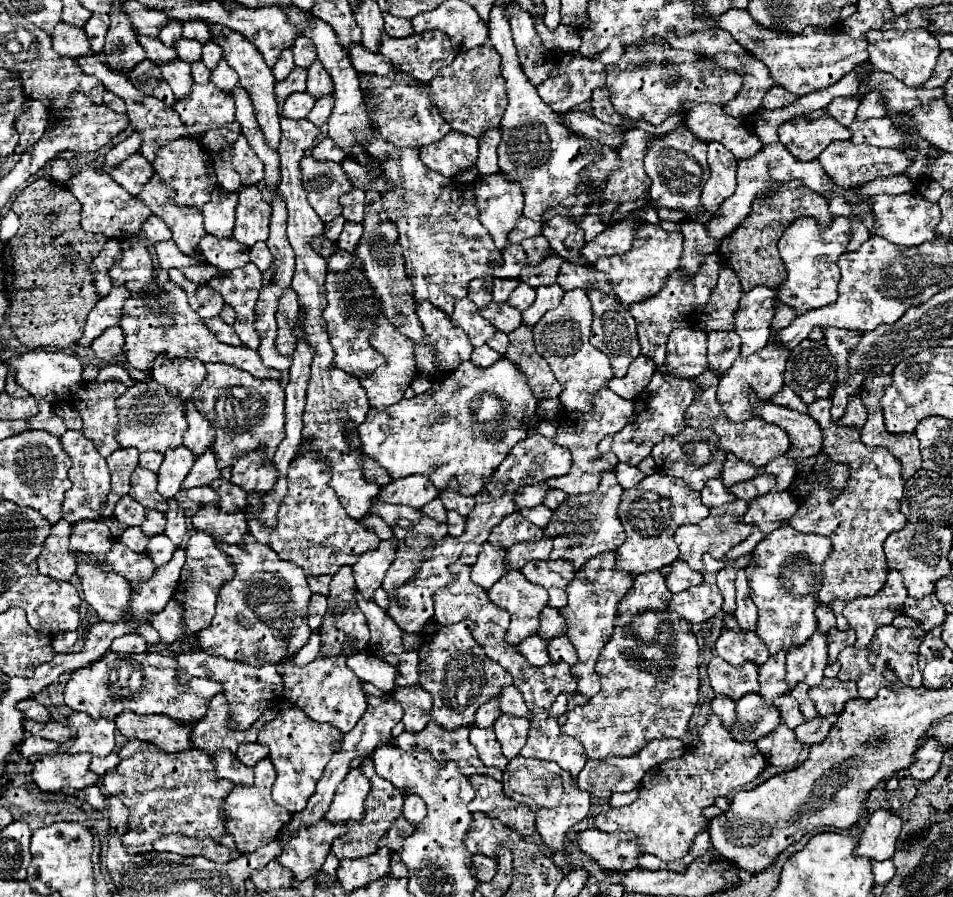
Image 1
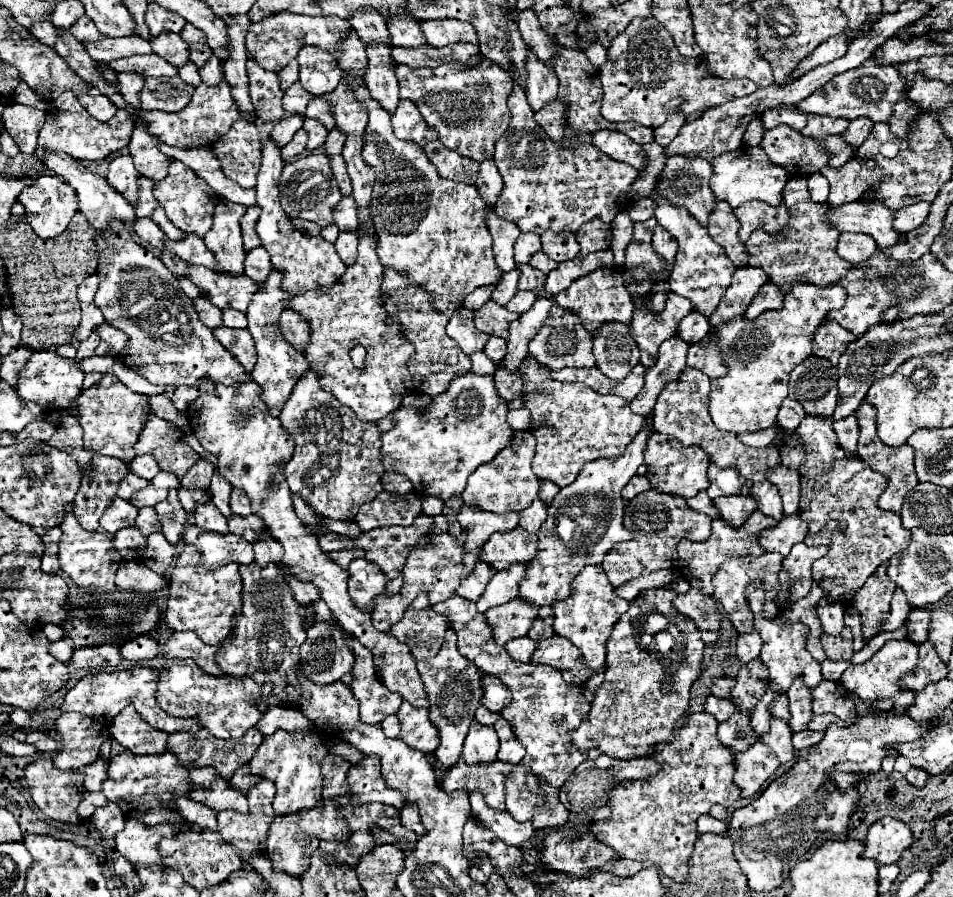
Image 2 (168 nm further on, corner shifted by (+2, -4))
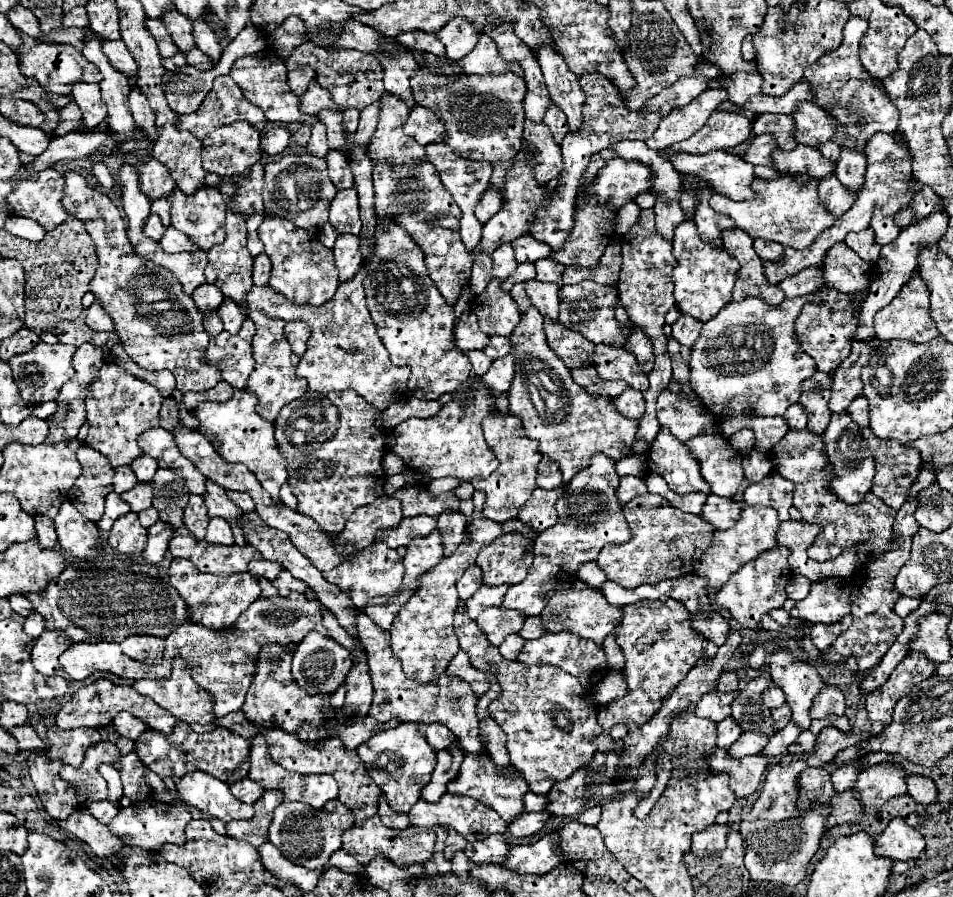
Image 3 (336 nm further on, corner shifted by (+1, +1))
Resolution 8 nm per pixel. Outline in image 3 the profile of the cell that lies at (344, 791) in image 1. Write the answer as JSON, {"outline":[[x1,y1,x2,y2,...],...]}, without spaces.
{"outline":[[399,724,393,730,375,734,369,742,357,748,359,758,363,760,369,776,387,796,387,802,397,812,409,812,411,806,419,800,421,788,431,780,435,770,435,750,429,746,425,736,419,732,417,724]]}

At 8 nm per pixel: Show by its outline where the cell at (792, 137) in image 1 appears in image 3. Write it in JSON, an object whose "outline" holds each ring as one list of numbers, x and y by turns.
{"outline":[[763,134,763,136,755,136,747,150,741,154,741,158,749,164,763,164,763,166,771,166,771,152,773,148,777,148,777,144,773,142,773,136]]}

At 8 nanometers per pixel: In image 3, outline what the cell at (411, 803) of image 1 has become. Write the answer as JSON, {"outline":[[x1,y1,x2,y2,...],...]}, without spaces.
{"outline":[[445,794,437,804,427,804,425,800,419,800,411,808,409,820,413,826,421,830,431,830,435,826,453,826,467,842,487,838,491,834,503,834,507,830,507,824,501,820,501,816,495,810,489,810,489,806,481,806,481,802,473,802,471,798,461,798,453,794]]}

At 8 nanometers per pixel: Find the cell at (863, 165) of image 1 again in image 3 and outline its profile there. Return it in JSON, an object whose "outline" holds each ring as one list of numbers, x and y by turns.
{"outline":[[827,176,819,182,819,198,833,216,843,216,853,206,857,196,849,194,849,190,845,190,835,176]]}

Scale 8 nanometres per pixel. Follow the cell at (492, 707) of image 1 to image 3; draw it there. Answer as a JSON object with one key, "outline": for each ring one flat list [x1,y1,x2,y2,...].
{"outline":[[493,684,493,686,479,698,479,702,477,702,477,716,479,716,479,718,487,718,487,716,489,716,489,704,491,704,499,694,501,694,501,688,499,688,497,684]]}

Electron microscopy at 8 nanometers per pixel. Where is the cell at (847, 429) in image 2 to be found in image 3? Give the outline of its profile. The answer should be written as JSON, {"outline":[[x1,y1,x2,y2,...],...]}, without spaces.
{"outline":[[847,412,833,414,829,428,823,434,823,442,825,442,825,454,833,474,833,482,829,482,827,490,837,494,837,498,841,498,845,504,861,502,863,496,871,490,871,484,875,478,875,460,867,448,865,438,861,436,859,426,849,418]]}

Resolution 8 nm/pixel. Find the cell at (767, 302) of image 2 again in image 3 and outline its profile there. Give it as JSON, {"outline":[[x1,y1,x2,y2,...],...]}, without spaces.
{"outline":[[811,266,801,270,793,278,785,278,779,286,787,298,797,298,797,296,805,296,819,290,823,284,825,284,825,278,823,278,821,266]]}

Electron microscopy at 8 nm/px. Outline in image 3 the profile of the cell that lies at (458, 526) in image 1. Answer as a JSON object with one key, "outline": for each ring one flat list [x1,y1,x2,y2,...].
{"outline":[[429,516,403,518,397,528,383,530,375,540,385,542,391,548,399,548,399,546,407,546,413,538,421,538,425,534,431,534,435,526,437,526,437,518,429,518]]}

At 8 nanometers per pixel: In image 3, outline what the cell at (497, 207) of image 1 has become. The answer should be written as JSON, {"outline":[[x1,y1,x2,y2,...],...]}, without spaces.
{"outline":[[511,244,499,246,497,252,491,254,491,258,493,258,493,276,499,280,509,278,513,274,513,270,517,268,517,260,515,260]]}

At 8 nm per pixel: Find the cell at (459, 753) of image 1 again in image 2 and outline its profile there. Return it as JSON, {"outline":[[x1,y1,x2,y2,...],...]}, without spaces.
{"outline":[[426,753,428,763,432,765,432,769,442,777,440,785,444,787,444,791,452,793,456,789,464,789,464,791,482,791,488,805,492,809,504,809,504,777,512,771,512,764,504,763,504,761,494,761,488,765,468,765,464,763,464,759,460,757,456,765,452,765,446,771,436,769,436,755,434,753]]}

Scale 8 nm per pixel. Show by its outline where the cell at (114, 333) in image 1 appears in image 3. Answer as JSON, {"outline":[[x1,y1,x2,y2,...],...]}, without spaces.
{"outline":[[93,302,91,304,91,308,87,310,87,318,85,318,85,322,89,324,89,328,93,328,93,330,99,330,99,332,115,332,115,324,113,324,113,320,109,318,109,314,103,310,103,306,101,306,101,302]]}

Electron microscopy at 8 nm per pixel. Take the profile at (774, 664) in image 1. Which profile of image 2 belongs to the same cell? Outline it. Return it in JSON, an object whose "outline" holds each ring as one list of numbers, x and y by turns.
{"outline":[[768,683,768,687,766,687,766,693,762,695,762,699,756,703,756,707,754,707,754,715,752,715,752,729,758,733,758,735,764,735,764,733,768,733,768,727,770,727,770,711,768,711,768,707,770,707,770,703,774,703,774,699,778,699,782,693,780,691,774,691,772,687,770,687,770,683]]}

